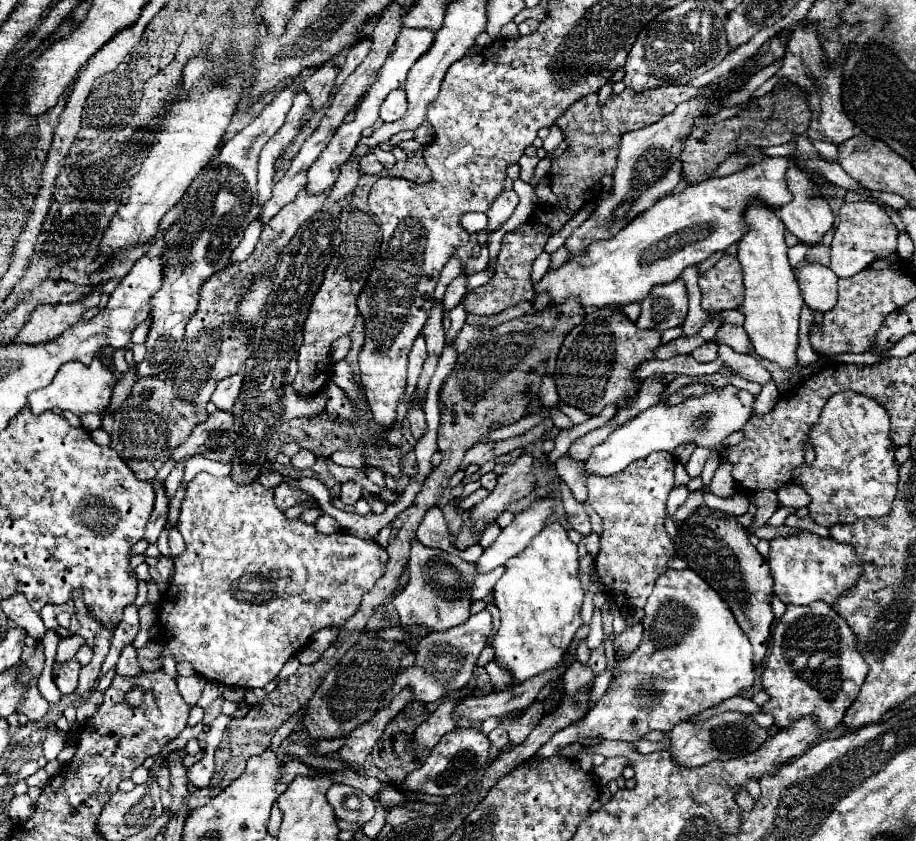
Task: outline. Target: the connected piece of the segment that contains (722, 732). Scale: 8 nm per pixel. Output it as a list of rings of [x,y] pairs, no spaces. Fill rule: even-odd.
[[[724,712],[706,722],[676,724],[670,730],[670,740],[672,740],[670,754],[676,760],[676,764],[680,764],[682,768],[698,768],[714,760],[730,760],[730,758],[744,756],[752,750],[758,750],[766,742],[766,738],[768,738],[768,730],[754,724],[746,714]]]

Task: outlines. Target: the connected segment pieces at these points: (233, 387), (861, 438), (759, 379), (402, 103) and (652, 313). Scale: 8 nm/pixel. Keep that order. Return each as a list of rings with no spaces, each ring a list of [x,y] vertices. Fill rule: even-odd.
[[[234,374],[230,378],[220,380],[214,394],[212,394],[212,402],[216,404],[216,408],[232,412],[232,406],[234,406],[234,400],[238,398],[240,386],[242,386],[242,376],[240,374]]]
[[[840,392],[840,394],[834,394],[834,396],[830,396],[828,402],[824,404],[818,422],[810,428],[810,434],[808,434],[808,436],[810,436],[810,442],[812,442],[812,446],[814,446],[816,458],[814,458],[812,464],[806,464],[806,462],[804,462],[802,466],[796,466],[796,468],[792,470],[792,480],[810,496],[808,516],[810,516],[816,524],[830,528],[830,526],[840,524],[840,522],[856,522],[858,518],[880,518],[880,516],[890,514],[892,502],[894,502],[894,496],[896,496],[896,490],[898,490],[898,480],[900,480],[900,478],[898,478],[898,470],[900,470],[900,464],[898,464],[896,458],[894,458],[894,454],[896,454],[896,444],[894,444],[892,438],[890,438],[890,416],[888,416],[886,408],[880,406],[880,402],[876,402],[874,398],[870,398],[870,396],[866,396],[866,394],[858,394],[858,392]]]
[[[720,344],[720,354],[718,356],[724,360],[726,368],[730,368],[734,374],[738,374],[740,378],[744,378],[748,382],[756,382],[756,384],[764,386],[772,380],[770,372],[750,354],[738,354],[730,346]]]
[[[398,88],[392,94],[388,94],[388,98],[382,102],[382,106],[380,106],[380,118],[384,122],[394,122],[404,112],[406,112],[406,96],[404,96],[404,90]]]
[[[678,278],[674,282],[654,286],[640,304],[642,312],[636,326],[654,328],[660,332],[680,326],[688,312],[688,294],[684,280]]]

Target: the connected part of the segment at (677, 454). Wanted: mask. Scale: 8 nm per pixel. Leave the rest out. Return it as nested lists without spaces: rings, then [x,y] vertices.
[[[683,444],[678,446],[672,454],[678,462],[686,465],[695,448],[694,444]]]

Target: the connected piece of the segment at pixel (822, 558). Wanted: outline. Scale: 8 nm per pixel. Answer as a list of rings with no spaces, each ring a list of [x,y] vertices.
[[[802,532],[798,536],[770,540],[770,574],[774,578],[774,594],[784,604],[810,604],[822,600],[834,604],[836,598],[854,586],[860,576],[860,558],[854,554],[850,544],[838,544],[832,538],[822,538],[812,532]]]

